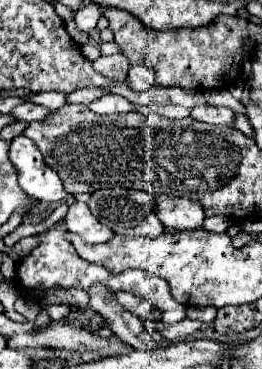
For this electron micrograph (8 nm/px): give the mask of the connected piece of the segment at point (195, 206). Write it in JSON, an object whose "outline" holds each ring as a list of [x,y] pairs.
{"outline":[[[164,195],[154,197],[152,209],[166,227],[176,229],[198,229],[204,219],[204,209],[200,203],[172,195],[168,195],[168,199]]]}

